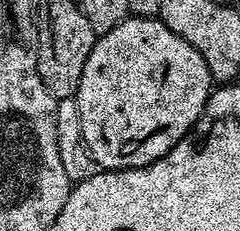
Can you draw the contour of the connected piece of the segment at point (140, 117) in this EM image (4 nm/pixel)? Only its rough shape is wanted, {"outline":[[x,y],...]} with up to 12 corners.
{"outline":[[157,16],[95,40],[76,94],[102,171],[201,119],[208,63]]}

